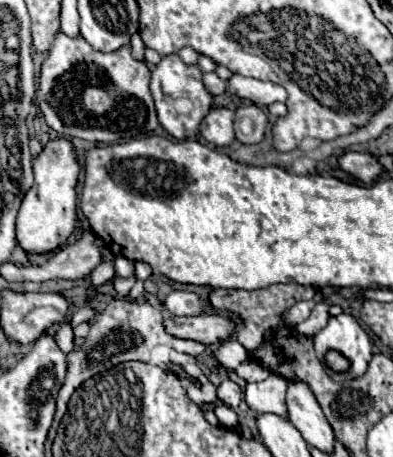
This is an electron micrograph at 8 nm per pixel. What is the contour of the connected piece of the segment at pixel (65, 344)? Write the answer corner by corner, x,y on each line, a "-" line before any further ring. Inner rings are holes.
63,323
55,335
55,341
59,345
59,349
63,353
71,353
73,351
73,327
71,323

